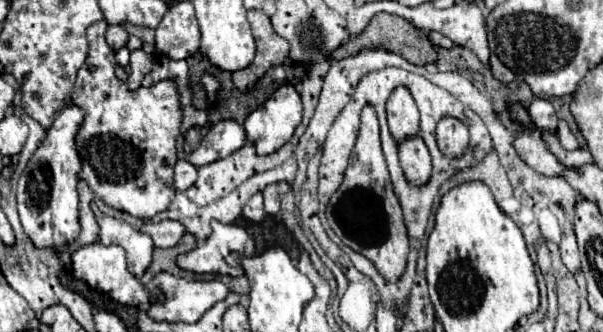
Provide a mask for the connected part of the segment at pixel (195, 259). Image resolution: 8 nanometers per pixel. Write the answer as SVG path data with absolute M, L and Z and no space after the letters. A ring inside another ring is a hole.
M213 220L211 223L212 233L205 244L177 256L177 264L183 268L183 270L191 270L191 272L199 272L199 274L229 274L229 276L241 276L241 268L231 268L227 262L225 262L225 255L231 252L237 252L233 250L231 246L253 246L253 255L255 254L255 242L252 236L243 228L236 224L221 224L217 220Z

